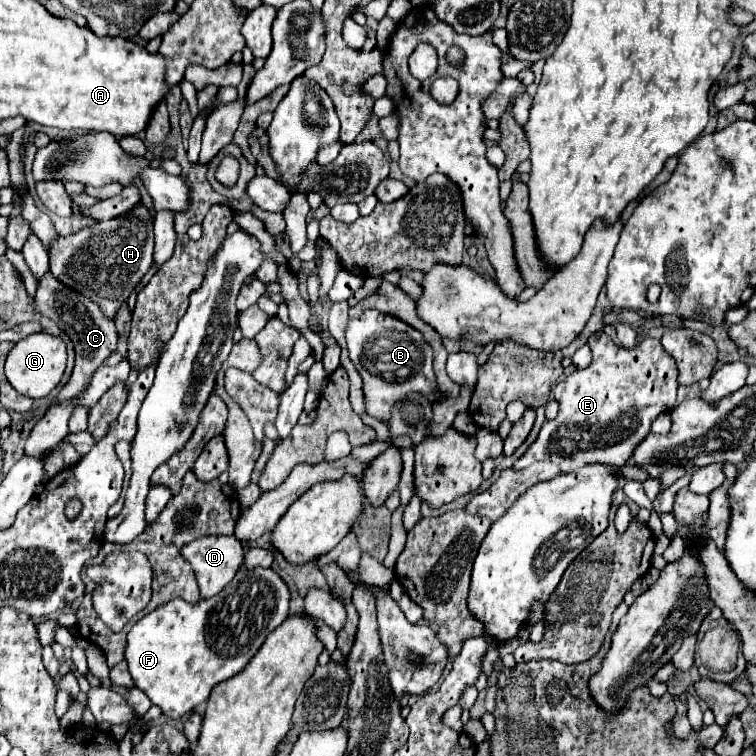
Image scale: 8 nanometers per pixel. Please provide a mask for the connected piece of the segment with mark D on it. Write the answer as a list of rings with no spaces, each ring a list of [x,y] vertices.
[[[202,536],[190,542],[188,546],[184,546],[182,556],[190,562],[194,570],[194,576],[200,588],[200,598],[210,598],[220,590],[224,590],[228,582],[232,582],[232,578],[236,576],[236,572],[244,562],[244,548],[242,548],[242,542],[236,540],[234,536]]]

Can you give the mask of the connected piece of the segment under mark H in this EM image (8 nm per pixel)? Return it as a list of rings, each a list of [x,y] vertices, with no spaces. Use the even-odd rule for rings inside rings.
[[[136,206],[120,218],[108,222],[96,222],[82,228],[78,234],[58,236],[48,248],[50,272],[64,286],[84,294],[100,306],[100,310],[114,320],[120,306],[128,300],[132,290],[138,286],[142,276],[152,266],[154,250],[154,214],[144,206]]]

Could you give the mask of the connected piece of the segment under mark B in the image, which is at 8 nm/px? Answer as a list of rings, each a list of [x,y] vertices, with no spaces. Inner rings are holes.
[[[366,310],[362,318],[348,322],[346,340],[350,360],[362,376],[366,412],[372,418],[390,422],[392,406],[396,402],[402,402],[410,392],[420,392],[430,402],[438,400],[432,346],[428,346],[424,336],[406,322],[400,322],[390,314],[380,314],[378,310]]]

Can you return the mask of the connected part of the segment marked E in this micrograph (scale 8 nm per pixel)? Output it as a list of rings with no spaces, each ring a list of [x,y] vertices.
[[[598,330],[588,338],[588,346],[592,350],[592,364],[584,370],[576,370],[566,376],[554,388],[554,398],[560,404],[558,416],[550,422],[544,422],[538,440],[530,446],[530,450],[514,464],[514,468],[524,468],[538,460],[554,462],[562,468],[562,472],[574,472],[586,464],[604,462],[610,466],[624,466],[632,456],[636,444],[650,432],[654,418],[662,412],[670,412],[676,402],[676,362],[664,354],[660,340],[644,338],[632,350],[624,350],[618,346],[604,330]]]

